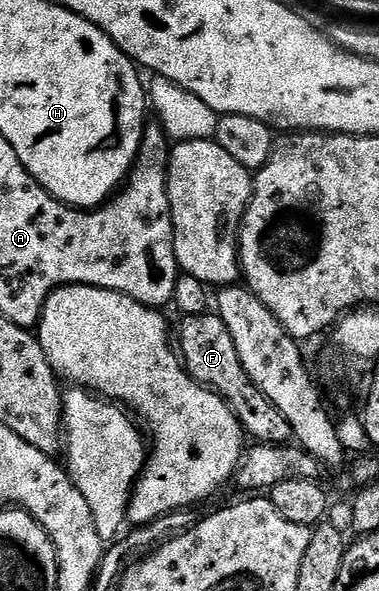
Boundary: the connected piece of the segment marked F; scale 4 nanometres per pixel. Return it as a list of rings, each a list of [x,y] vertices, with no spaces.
[[[219,314],[188,315],[180,318],[179,339],[177,335],[177,351],[181,362],[192,377],[202,387],[208,387],[231,406],[231,411],[237,421],[243,426],[244,432],[251,435],[256,444],[267,443],[271,447],[282,447],[294,440],[293,428],[288,418],[274,407],[273,403],[265,397],[261,390],[249,379],[248,373],[241,365],[237,355],[237,348],[230,337],[229,329]]]

